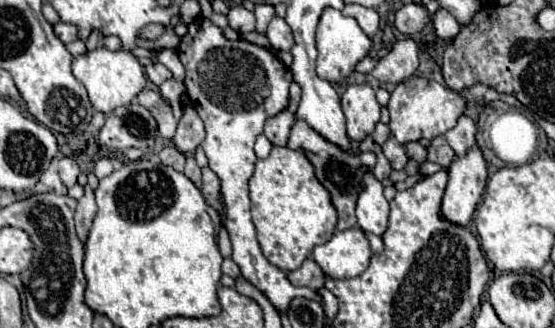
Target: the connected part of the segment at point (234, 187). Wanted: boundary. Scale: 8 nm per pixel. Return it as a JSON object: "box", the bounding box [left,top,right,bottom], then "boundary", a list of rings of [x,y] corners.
{"box":[176,16,324,312],"boundary":[[[198,16],[188,24],[188,34],[180,38],[176,52],[186,68],[186,94],[206,126],[202,148],[208,158],[208,168],[222,182],[222,196],[226,202],[224,224],[232,242],[232,258],[240,266],[242,276],[250,280],[258,290],[262,290],[276,306],[276,310],[284,312],[290,300],[296,296],[324,304],[318,290],[292,286],[282,270],[266,262],[250,218],[248,182],[256,166],[254,142],[262,134],[266,118],[286,110],[292,72],[288,72],[288,68],[266,48],[250,44],[246,40],[228,40],[224,32],[204,16]]]}

